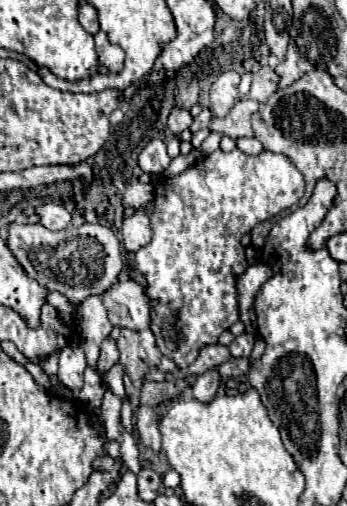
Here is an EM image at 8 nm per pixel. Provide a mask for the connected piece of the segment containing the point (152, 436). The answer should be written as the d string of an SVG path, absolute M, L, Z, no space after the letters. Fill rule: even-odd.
M141 406L137 412L137 430L141 442L153 452L161 452L161 434L157 432L157 412L149 406Z

